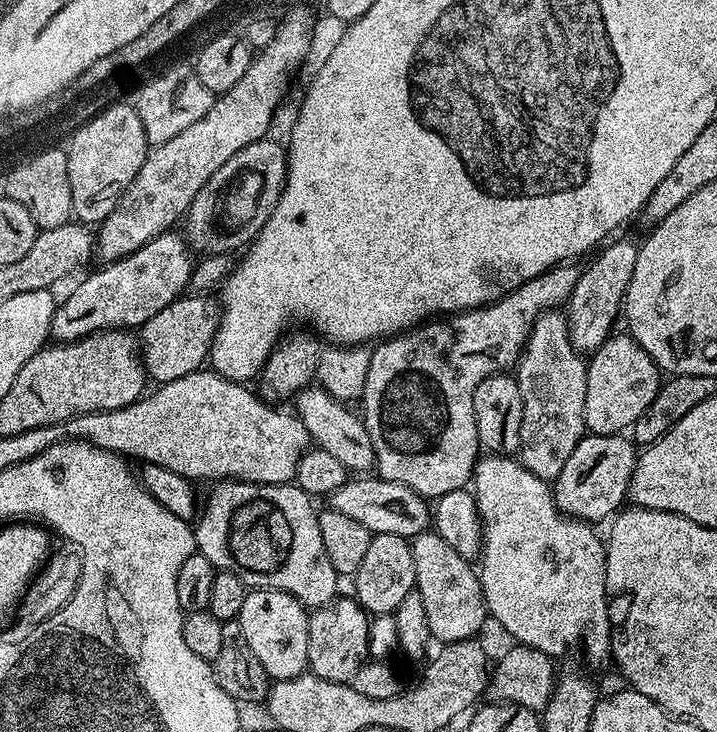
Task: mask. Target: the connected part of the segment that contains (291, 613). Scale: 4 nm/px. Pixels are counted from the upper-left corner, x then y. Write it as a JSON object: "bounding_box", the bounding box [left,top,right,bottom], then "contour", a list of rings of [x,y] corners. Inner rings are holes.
{"bounding_box":[238,588,309,681],"contour":[[[257,588],[249,591],[248,596],[242,602],[242,610],[238,619],[242,634],[246,638],[246,646],[250,646],[250,650],[254,650],[254,658],[258,658],[258,662],[262,662],[266,674],[273,681],[293,680],[296,676],[305,675],[308,668],[309,615],[309,609],[300,604],[298,598],[273,588]]]}

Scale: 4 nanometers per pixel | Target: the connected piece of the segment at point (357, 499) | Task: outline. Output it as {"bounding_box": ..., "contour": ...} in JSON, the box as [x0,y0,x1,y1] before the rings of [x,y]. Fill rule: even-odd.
{"bounding_box":[326,474,430,538],"contour":[[[372,474],[348,479],[327,497],[326,504],[328,508],[338,510],[338,514],[347,514],[349,518],[354,518],[354,522],[362,522],[362,526],[373,534],[381,532],[411,538],[425,531],[430,524],[430,504],[425,497],[410,490],[410,486],[381,480]]]}

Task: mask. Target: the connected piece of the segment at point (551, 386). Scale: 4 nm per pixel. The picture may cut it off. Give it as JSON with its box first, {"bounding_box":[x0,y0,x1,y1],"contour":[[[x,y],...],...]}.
{"bounding_box":[514,311,586,482],"contour":[[[563,311],[543,312],[534,323],[524,353],[514,368],[522,394],[522,434],[518,459],[526,470],[543,480],[555,482],[562,474],[574,446],[586,434],[584,399],[586,398],[585,357],[577,352],[568,337],[568,318]]]}

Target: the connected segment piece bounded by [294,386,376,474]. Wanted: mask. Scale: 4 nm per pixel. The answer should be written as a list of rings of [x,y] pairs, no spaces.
[[[319,386],[301,388],[294,397],[294,403],[294,414],[302,422],[302,426],[306,426],[308,437],[315,447],[326,450],[326,454],[338,458],[338,462],[342,462],[342,466],[347,468],[349,473],[368,474],[373,471],[376,463],[374,442],[370,442],[370,434],[363,419],[348,409],[351,407],[334,399]]]

